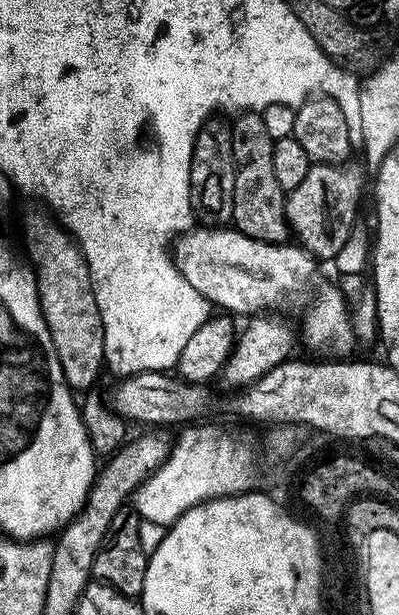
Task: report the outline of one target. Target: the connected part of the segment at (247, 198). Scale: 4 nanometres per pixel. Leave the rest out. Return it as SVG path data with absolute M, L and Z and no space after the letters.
M245 111L231 122L232 154L234 155L234 211L231 224L242 235L275 245L289 240L290 230L286 219L286 191L278 187L274 175L274 147L270 131L266 131L263 116L256 111Z

